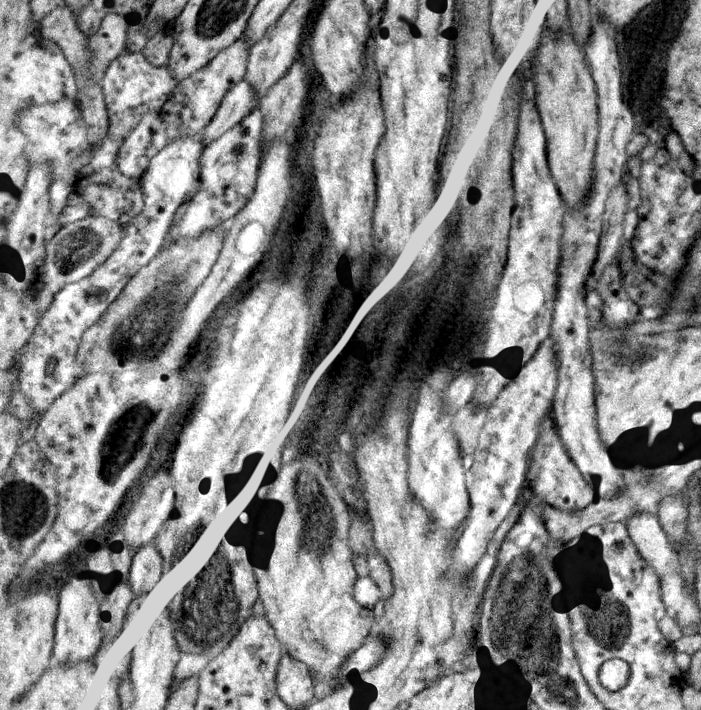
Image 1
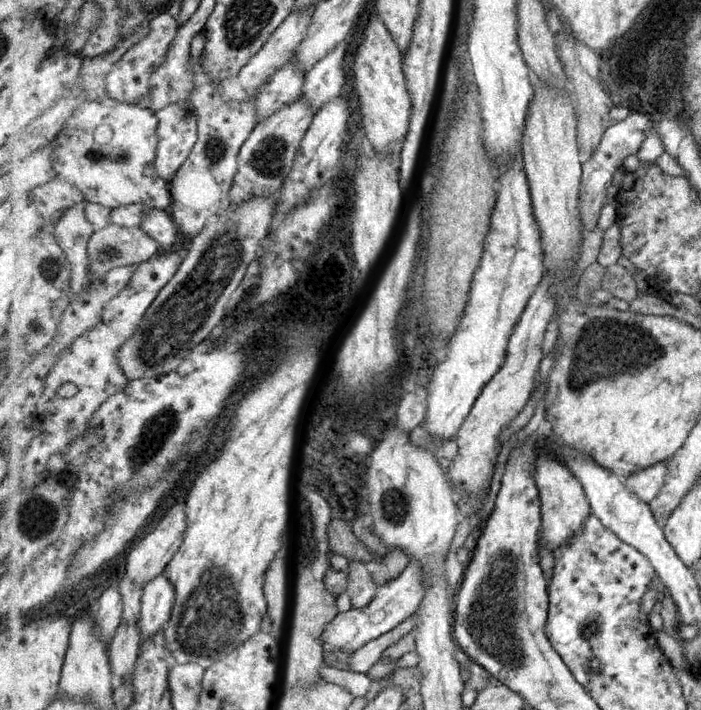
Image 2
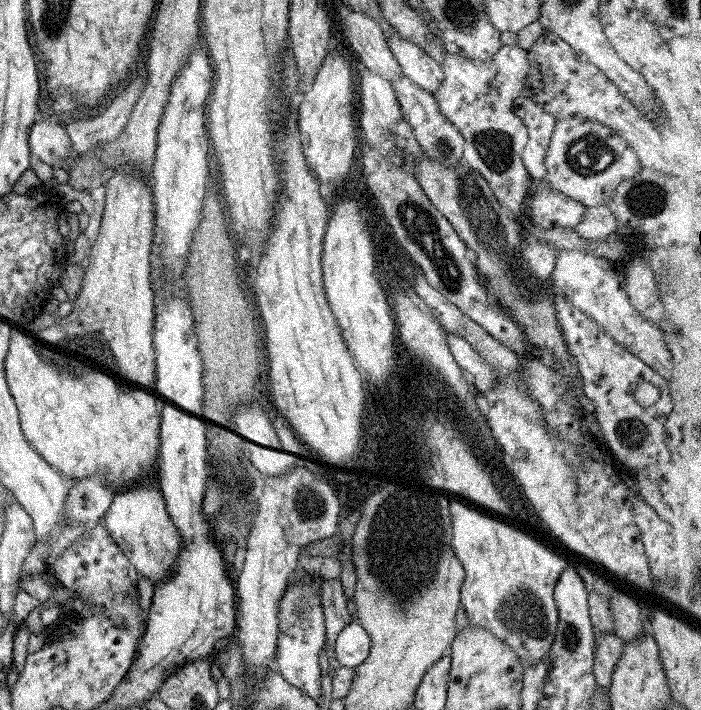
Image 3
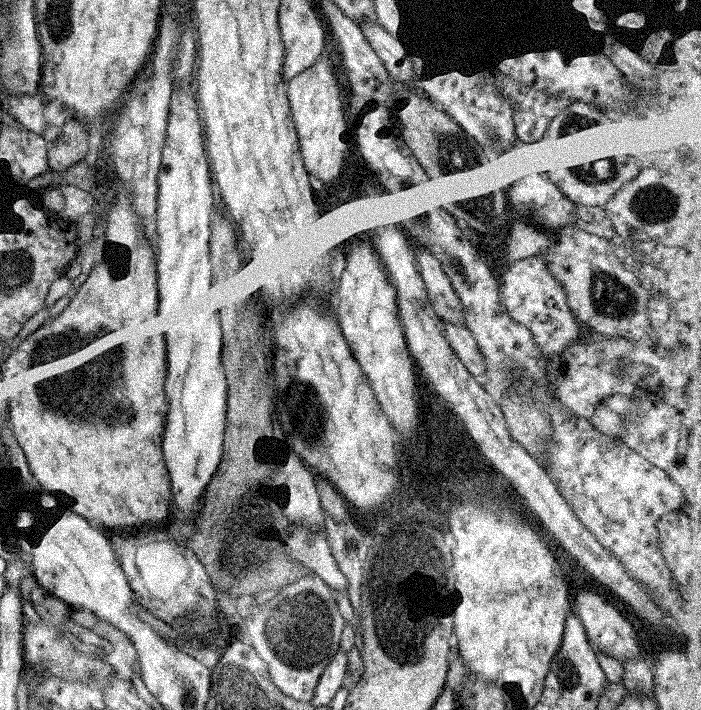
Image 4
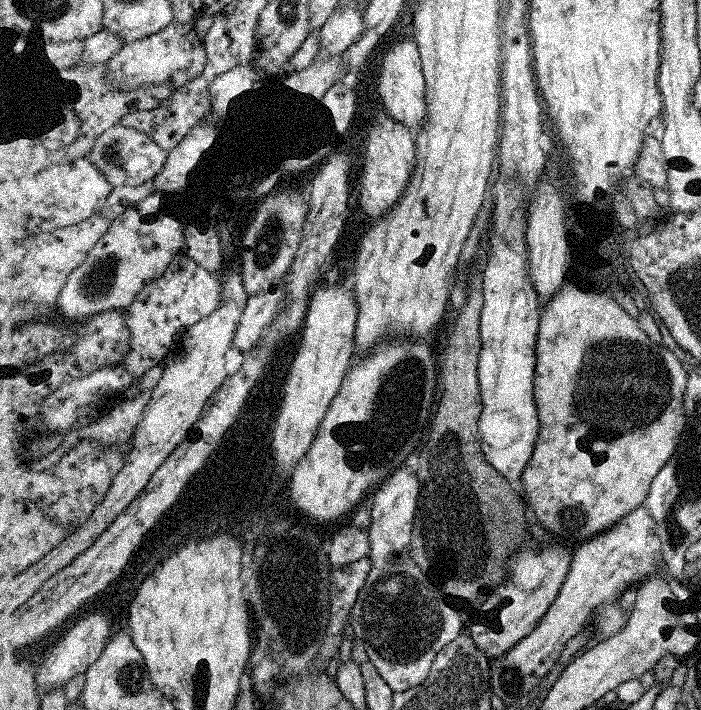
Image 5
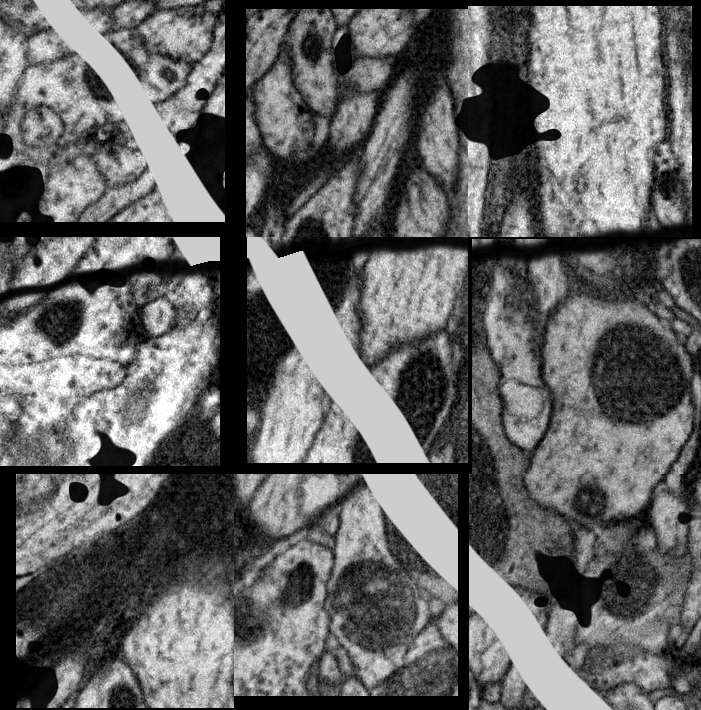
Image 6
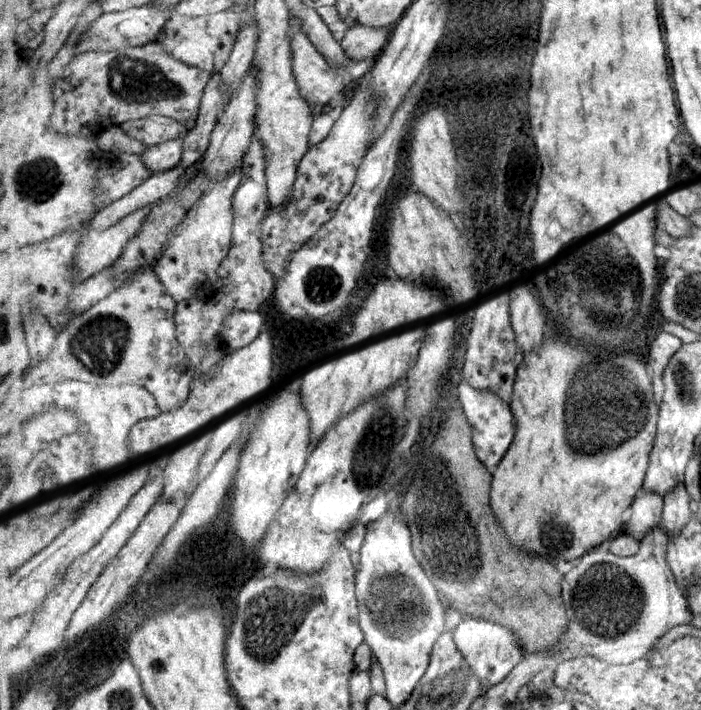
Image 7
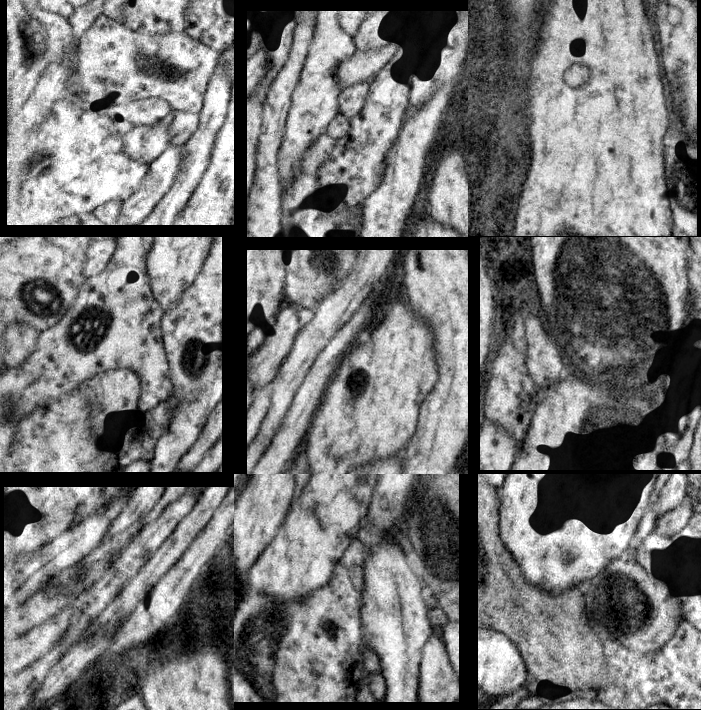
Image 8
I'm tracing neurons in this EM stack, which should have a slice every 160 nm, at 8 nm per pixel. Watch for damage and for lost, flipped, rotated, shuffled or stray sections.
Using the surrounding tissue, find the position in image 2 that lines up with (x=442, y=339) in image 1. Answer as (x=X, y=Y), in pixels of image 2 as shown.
(x=415, y=329)

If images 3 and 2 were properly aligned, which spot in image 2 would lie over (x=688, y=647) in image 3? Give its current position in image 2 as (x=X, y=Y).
(x=30, y=671)

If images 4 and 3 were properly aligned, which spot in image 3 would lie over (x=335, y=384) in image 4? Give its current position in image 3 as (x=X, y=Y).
(x=325, y=377)

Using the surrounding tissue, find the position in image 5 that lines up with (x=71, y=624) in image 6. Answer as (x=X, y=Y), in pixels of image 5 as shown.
(x=76, y=616)

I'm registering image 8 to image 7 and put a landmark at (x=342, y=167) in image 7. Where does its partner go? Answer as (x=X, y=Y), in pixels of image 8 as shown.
(x=350, y=168)

